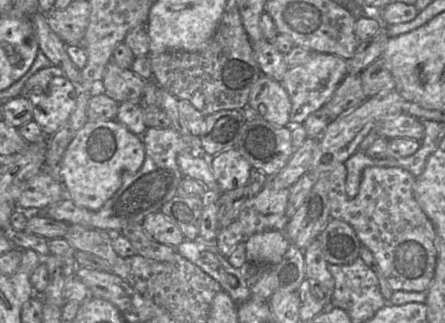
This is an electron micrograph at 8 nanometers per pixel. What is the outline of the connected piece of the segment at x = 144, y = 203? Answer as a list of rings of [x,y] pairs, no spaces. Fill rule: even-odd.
[[[172,127],[147,128],[143,134],[138,136],[141,137],[145,148],[145,159],[142,166],[125,178],[119,189],[99,210],[87,210],[77,206],[72,200],[64,198],[41,213],[57,221],[89,229],[105,230],[113,235],[129,225],[142,223],[145,217],[159,211],[165,203],[177,196],[177,188],[184,178],[177,164],[178,155],[184,151],[196,151]]]

